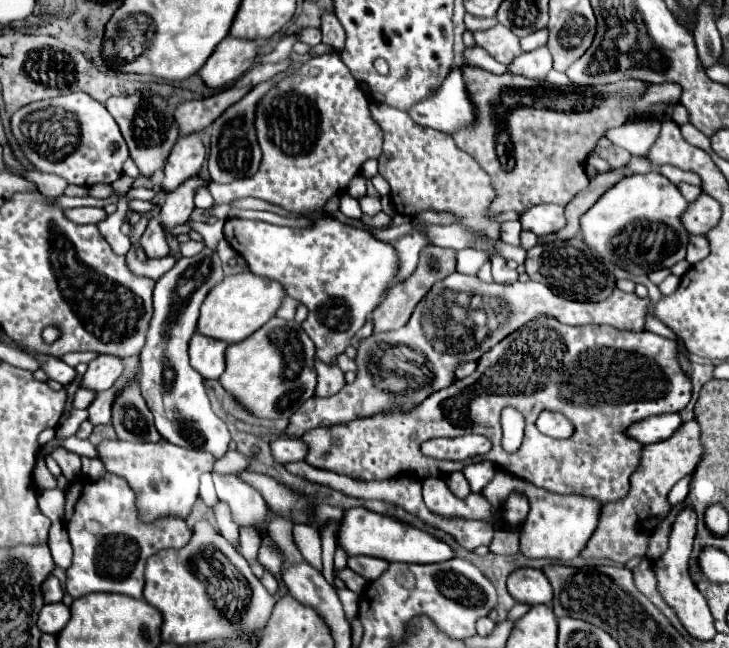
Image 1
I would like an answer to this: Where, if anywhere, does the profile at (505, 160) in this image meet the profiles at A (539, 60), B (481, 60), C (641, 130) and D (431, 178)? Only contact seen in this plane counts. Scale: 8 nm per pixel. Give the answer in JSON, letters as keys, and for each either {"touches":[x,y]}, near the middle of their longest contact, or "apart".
{"A":{"touches":[524,75]},"B":{"touches":[485,69]},"C":{"touches":[615,127]},"D":{"touches":[481,167]}}

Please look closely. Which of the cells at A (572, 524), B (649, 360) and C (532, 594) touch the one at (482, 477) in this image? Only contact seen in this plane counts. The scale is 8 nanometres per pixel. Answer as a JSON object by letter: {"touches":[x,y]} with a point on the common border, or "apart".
{"A":{"touches":[489,482]},"B":{"touches":[480,461]},"C":"apart"}

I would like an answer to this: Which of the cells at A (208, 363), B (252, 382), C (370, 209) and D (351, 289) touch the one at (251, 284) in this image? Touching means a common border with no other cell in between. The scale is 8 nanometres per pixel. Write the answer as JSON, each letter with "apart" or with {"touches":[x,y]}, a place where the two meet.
{"A":{"touches":[213,337]},"B":{"touches":[253,332]},"C":"apart","D":{"touches":[270,278]}}

